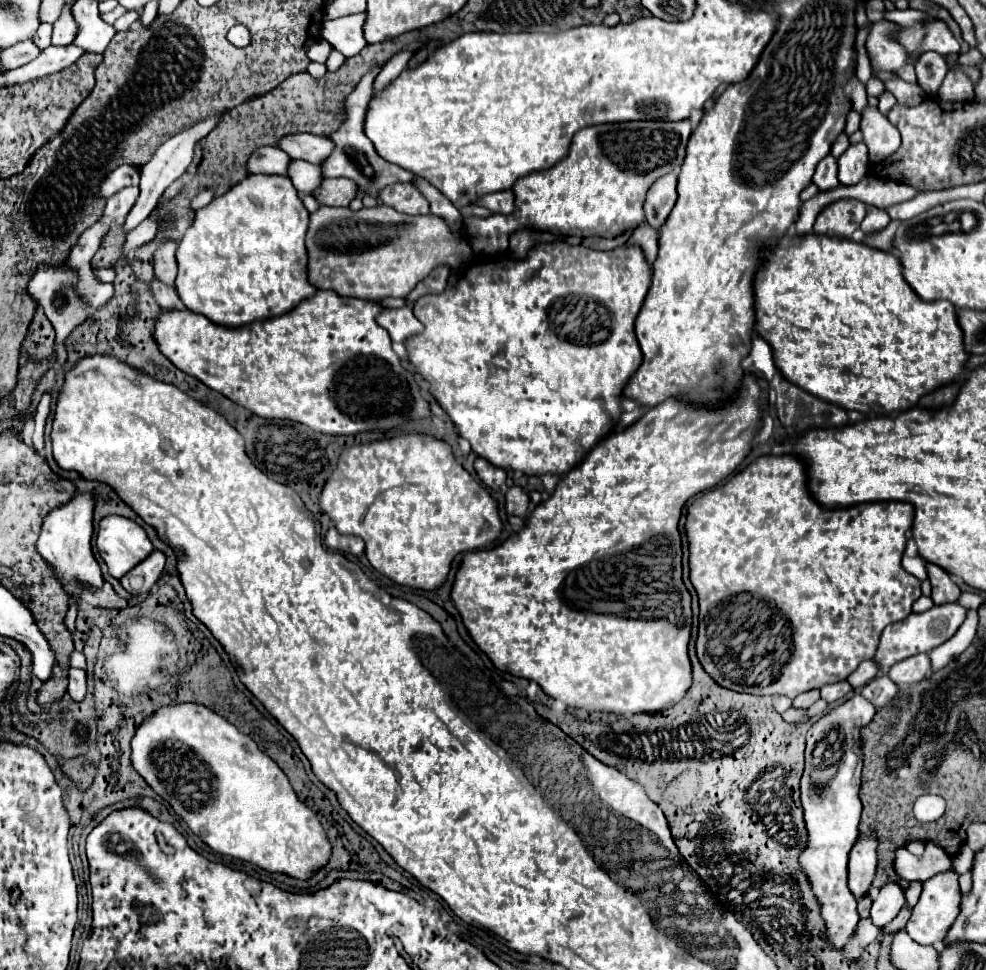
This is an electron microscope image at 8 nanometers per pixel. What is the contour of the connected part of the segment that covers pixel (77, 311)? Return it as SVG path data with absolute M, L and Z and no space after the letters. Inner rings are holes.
M66 262L56 264L56 268L54 268L54 264L52 266L40 266L36 270L36 274L34 274L34 280L28 286L28 294L44 308L48 320L52 322L52 326L56 330L56 350L62 356L66 352L64 340L70 336L74 326L82 324L88 318L88 312L86 312L88 304L76 294L76 290L74 290L74 276L68 272Z

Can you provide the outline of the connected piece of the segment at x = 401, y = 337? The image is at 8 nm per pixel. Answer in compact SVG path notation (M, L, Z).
M404 306L404 308L390 308L386 312L382 312L376 322L380 326L384 326L392 338L392 342L406 342L408 338L420 334L424 330L424 326L420 324L420 320L416 320L412 308Z

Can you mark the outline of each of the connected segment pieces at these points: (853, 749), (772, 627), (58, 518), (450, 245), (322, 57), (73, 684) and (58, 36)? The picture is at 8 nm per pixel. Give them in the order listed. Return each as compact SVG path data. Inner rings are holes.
M854 694L850 700L832 708L828 714L816 720L806 734L806 768L802 774L800 792L802 792L806 830L810 838L806 850L800 854L800 864L812 882L818 902L822 904L826 934L834 948L842 948L846 944L848 936L854 932L860 920L856 912L856 898L848 888L846 864L848 864L848 852L852 850L858 838L858 822L862 812L862 802L858 798L862 760L864 760L860 748L860 730L874 720L874 714L876 708L860 694ZM828 754L830 756L834 754L838 758L838 772L824 786L814 784L812 772L816 766L816 756L828 758Z
M796 454L760 456L756 462L746 466L742 472L734 474L722 486L696 498L688 508L686 532L690 544L690 580L700 598L696 652L704 670L718 684L724 684L724 688L746 694L768 694L768 696L784 694L788 698L796 698L806 690L846 680L858 668L860 662L874 658L882 630L892 622L904 620L912 612L912 604L922 596L920 590L922 582L902 568L908 530L912 528L914 520L914 506L906 502L868 502L868 504L856 504L852 508L826 510L810 494L806 484L806 470L808 470L806 462Z
M82 492L76 494L72 500L66 504L60 504L52 508L52 512L44 518L40 540L38 540L38 552L48 560L62 584L68 580L76 580L80 584L90 584L94 588L102 586L102 574L100 574L100 564L96 562L92 554L92 534L94 534L94 506L96 506L96 496L94 492Z
M320 206L310 214L306 248L310 256L308 278L312 284L362 300L408 296L434 268L448 266L458 270L466 268L472 260L472 244L464 224L454 230L440 216L408 216L390 206L362 208L358 212Z
M321 39L308 48L308 58L312 62L326 62L326 58L328 58L328 54L330 54L332 49L333 47L329 42Z
M68 668L68 692L74 700L82 700L86 696L86 674L80 668Z
M66 8L62 16L54 22L54 32L52 32L52 46L68 46L72 44L76 36L76 22L72 18L72 12Z

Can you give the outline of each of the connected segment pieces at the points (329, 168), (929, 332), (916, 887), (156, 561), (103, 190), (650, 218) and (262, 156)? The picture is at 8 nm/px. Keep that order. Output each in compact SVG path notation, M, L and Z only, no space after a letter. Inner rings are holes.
M373 68L367 72L360 80L360 84L356 86L356 90L348 96L346 100L346 110L348 110L348 118L346 122L340 126L340 130L330 136L336 142L336 150L328 156L328 160L322 164L322 172L326 178L352 178L360 188L364 188L364 192L372 198L378 198L380 190L386 188L388 184L396 184L396 182L410 182L412 180L412 172L396 166L396 164L388 164L370 144L368 136L364 134L364 114L368 112L368 104L372 98L372 82L379 74L381 68Z
M806 234L802 238L784 236L780 244L770 252L760 272L756 274L754 296L756 296L756 332L764 336L766 342L770 342L776 368L792 384L808 390L814 396L834 402L846 410L858 410L866 416L888 416L894 412L904 412L914 408L922 396L934 392L936 388L942 388L954 382L964 382L964 370L966 370L966 362L970 354L964 348L964 334L956 320L956 308L948 304L948 300L936 300L936 302L920 300L918 294L910 288L910 284L904 280L902 264L892 252L874 250L870 246L864 246L854 240L844 240L844 238L826 238L816 234Z
M908 882L908 888L906 888L906 904L908 906L914 906L918 902L918 896L920 896L920 890L922 890L922 882Z
M154 550L146 560L142 560L136 568L132 568L132 572L128 572L124 578L120 578L120 582L122 582L122 586L124 586L128 592L132 592L132 594L136 594L136 592L150 592L150 588L152 588L152 586L158 582L158 578L162 576L164 566L166 566L166 556L164 556L164 552ZM132 576L142 576L142 578L144 578L144 582L142 582L142 586L140 586L138 590L132 590L132 586L130 586L130 578L132 578Z
M124 164L120 168L116 168L114 172L110 172L102 186L100 186L100 196L104 198L110 198L112 194L116 194L120 188L126 188L126 186L138 186L140 182L140 170L136 166L130 166L130 164Z
M674 170L652 184L652 188L646 196L646 202L644 202L646 222L652 228L660 230L660 226L672 212L672 208L676 204L676 180L678 180L678 172Z
M264 146L264 148L254 150L254 154L250 156L248 172L250 174L256 174L256 172L262 172L262 174L286 174L290 162L292 162L292 158L286 152L282 152L280 148Z

